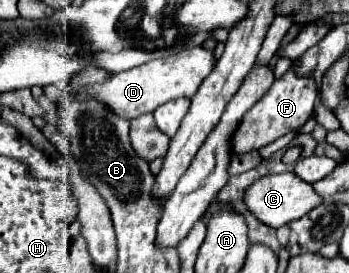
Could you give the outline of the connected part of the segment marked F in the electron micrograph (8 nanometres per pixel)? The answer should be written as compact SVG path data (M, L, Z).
M288 69L268 89L268 95L264 95L264 99L260 99L260 103L256 103L256 107L252 107L252 111L248 111L248 115L244 115L236 135L232 139L232 143L234 143L232 151L248 153L252 149L260 149L260 147L276 141L278 137L286 135L288 131L300 129L312 113L316 95L318 95L318 89L316 89L316 81L312 77L300 77L300 75L296 75L294 69Z

